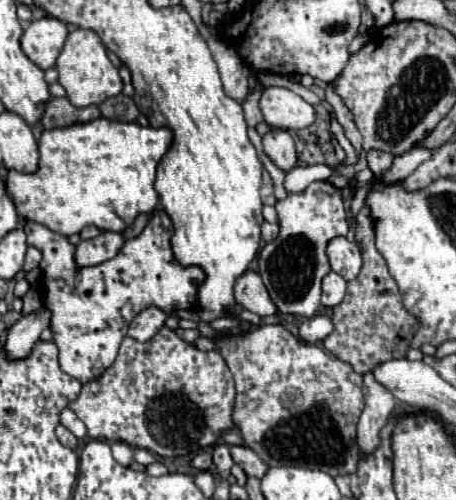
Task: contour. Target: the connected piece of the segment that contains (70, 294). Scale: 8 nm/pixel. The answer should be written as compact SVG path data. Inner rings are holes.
M156 210L142 234L128 240L112 260L84 268L76 266L76 246L70 244L66 236L36 222L26 222L24 230L28 234L28 246L42 252L40 270L44 306L52 312L50 330L60 352L60 368L80 384L98 378L106 368L110 368L132 318L144 308L156 306L166 314L172 310L198 308L196 294L206 274L200 266L182 266L176 262L170 248L174 226L164 210Z

